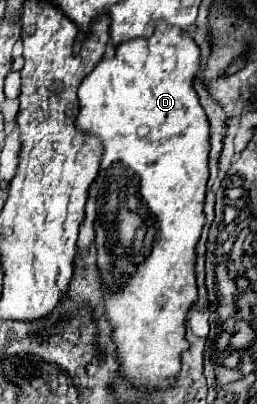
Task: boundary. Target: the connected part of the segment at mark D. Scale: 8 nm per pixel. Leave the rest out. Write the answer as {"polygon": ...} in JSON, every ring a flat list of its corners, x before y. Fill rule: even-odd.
{"polygon":[[166,21,156,23,156,31,150,39,130,39,120,43,114,49,114,55,104,55,98,65,82,79,78,85,78,99,80,99,80,113,76,117,78,129,86,133,94,133,100,137,104,145,104,157,100,163,100,181,98,181,98,203,96,203,96,221,94,221,94,231,96,231,96,247,98,247,98,267,102,271,102,281,104,281,104,299,106,299,106,313,110,317,110,323,114,327,114,343,118,347,118,359,120,359,120,373,138,383,174,383,178,369,180,369,180,353,188,347,188,341,184,339,184,321,186,315,192,307,192,303,198,297,196,289,196,277,194,277,194,261,196,261,196,243,200,239,200,231,206,223,204,217,204,195,206,195,206,181,208,181,208,151,210,151,210,141,208,141,208,121,204,109,198,105,196,91,192,89,194,85,194,75,198,73,200,67,200,49,190,39,180,27,172,27],[122,209,134,211,142,217,142,225,138,227,134,239,128,239,122,225,120,225,120,211]]}

